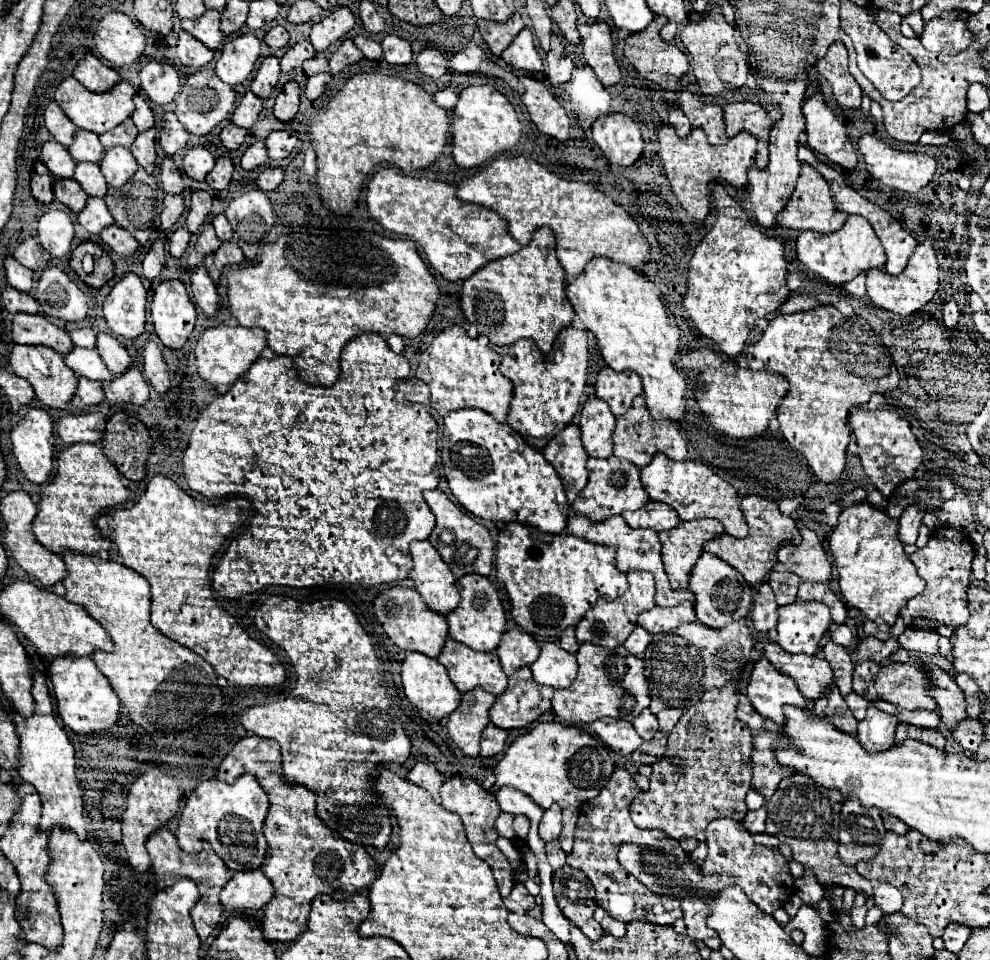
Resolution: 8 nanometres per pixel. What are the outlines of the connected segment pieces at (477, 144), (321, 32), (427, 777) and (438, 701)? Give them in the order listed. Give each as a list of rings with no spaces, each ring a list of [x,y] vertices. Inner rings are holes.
[[[475,85],[463,89],[451,115],[453,135],[453,159],[459,167],[479,167],[495,155],[509,151],[521,137],[521,123],[513,105],[491,85]]]
[[[339,7],[339,9],[335,9],[331,15],[327,15],[325,19],[321,19],[319,23],[313,25],[309,41],[313,43],[315,51],[321,53],[321,51],[325,51],[331,43],[343,39],[345,33],[353,29],[353,25],[355,25],[353,13],[351,13],[347,7]]]
[[[415,763],[409,775],[407,775],[407,779],[411,779],[411,783],[427,789],[433,795],[433,799],[437,803],[441,803],[441,799],[439,799],[439,787],[445,781],[445,777],[435,769],[435,765],[431,765],[431,763]]]
[[[409,653],[407,659],[403,661],[403,671],[401,671],[401,679],[403,679],[403,689],[407,699],[427,711],[433,717],[447,717],[451,715],[457,705],[461,703],[461,693],[457,691],[457,687],[451,683],[445,667],[437,661],[437,659],[429,659],[425,655],[417,655],[417,653]]]

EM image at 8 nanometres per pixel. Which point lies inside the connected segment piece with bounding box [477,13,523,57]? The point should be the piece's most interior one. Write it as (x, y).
(497, 36)

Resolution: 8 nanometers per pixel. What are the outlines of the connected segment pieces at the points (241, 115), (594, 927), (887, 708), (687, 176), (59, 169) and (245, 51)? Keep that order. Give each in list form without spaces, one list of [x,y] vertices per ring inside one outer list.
[[[247,91],[241,97],[241,103],[237,105],[237,109],[233,111],[231,123],[237,127],[243,127],[243,129],[251,129],[259,117],[259,113],[261,113],[261,105],[263,105],[263,101],[257,99],[251,91]]]
[[[557,873],[553,875],[553,891],[555,891],[555,899],[557,905],[561,909],[561,913],[571,921],[571,925],[579,927],[591,941],[601,939],[603,929],[601,925],[593,919],[593,911],[597,907],[595,899],[593,899],[593,887],[587,893],[575,891],[575,885],[567,885],[569,881],[573,883],[573,879],[581,879],[581,875],[575,875],[571,879],[565,881],[557,881]]]
[[[875,699],[871,703],[877,709],[895,715],[899,719],[899,723],[909,723],[909,725],[915,725],[915,727],[937,727],[939,721],[941,721],[941,717],[935,711],[907,711],[907,709],[893,705],[893,703],[881,701],[881,699]]]
[[[663,125],[659,129],[659,157],[663,163],[663,169],[667,173],[667,179],[671,183],[673,193],[677,195],[681,207],[687,205],[703,205],[705,215],[699,215],[695,219],[703,221],[707,217],[709,209],[710,186],[709,183],[721,181],[729,183],[733,187],[743,187],[747,185],[747,171],[755,165],[755,151],[757,151],[757,139],[751,133],[741,131],[733,139],[729,139],[725,145],[709,145],[703,129],[693,129],[687,137],[679,137],[673,127]]]
[[[47,141],[41,151],[41,159],[47,165],[47,169],[57,177],[57,179],[71,179],[75,171],[75,163],[65,147],[57,141]]]
[[[245,33],[233,37],[229,43],[223,45],[223,51],[215,63],[215,73],[223,83],[231,87],[241,85],[249,79],[259,55],[261,43],[255,35]]]

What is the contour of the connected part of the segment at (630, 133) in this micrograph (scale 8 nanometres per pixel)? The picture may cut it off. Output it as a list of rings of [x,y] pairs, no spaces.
[[[623,113],[599,117],[593,123],[593,141],[613,165],[629,167],[643,155],[639,125]]]

